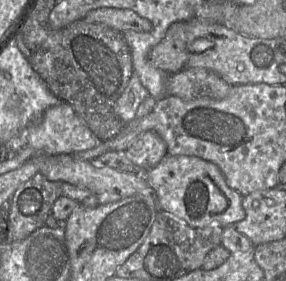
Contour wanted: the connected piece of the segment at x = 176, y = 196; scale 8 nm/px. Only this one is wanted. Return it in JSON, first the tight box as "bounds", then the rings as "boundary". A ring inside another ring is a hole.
{"bounds":[143,154,246,227],"boundary":[[[167,154],[155,167],[143,173],[160,210],[184,220],[191,227],[235,226],[246,216],[243,195],[227,185],[219,167],[210,161],[196,156]]]}

